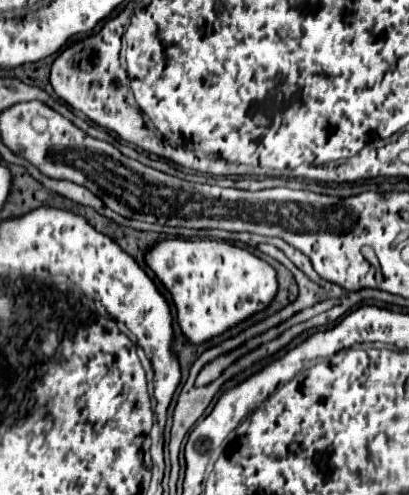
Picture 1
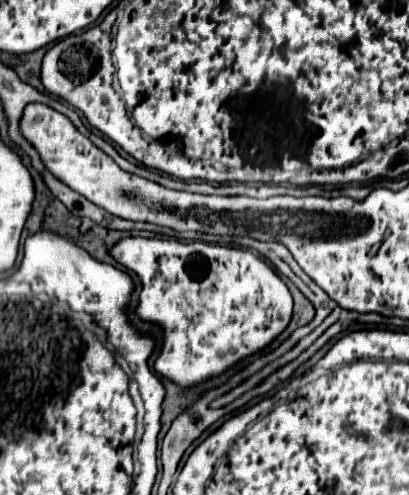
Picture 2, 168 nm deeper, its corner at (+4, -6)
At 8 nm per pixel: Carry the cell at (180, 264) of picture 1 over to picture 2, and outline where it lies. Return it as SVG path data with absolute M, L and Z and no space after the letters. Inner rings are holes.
M129 237L119 241L111 255L115 261L135 271L143 283L137 315L163 327L163 351L155 361L157 373L181 387L191 387L203 379L223 373L233 363L269 345L289 323L293 299L279 275L255 253L243 247L209 245L203 241L182 242L172 238Z

